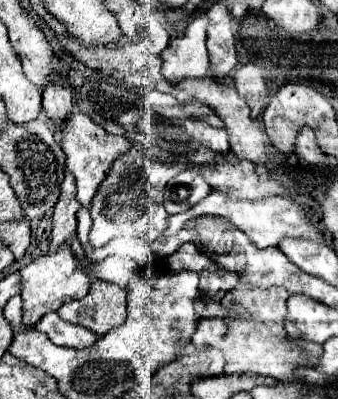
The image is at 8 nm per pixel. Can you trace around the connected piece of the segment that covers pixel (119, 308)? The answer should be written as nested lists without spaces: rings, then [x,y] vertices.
[[[94,279],[86,297],[64,303],[58,315],[70,323],[82,325],[98,335],[106,335],[126,317],[126,289]]]

